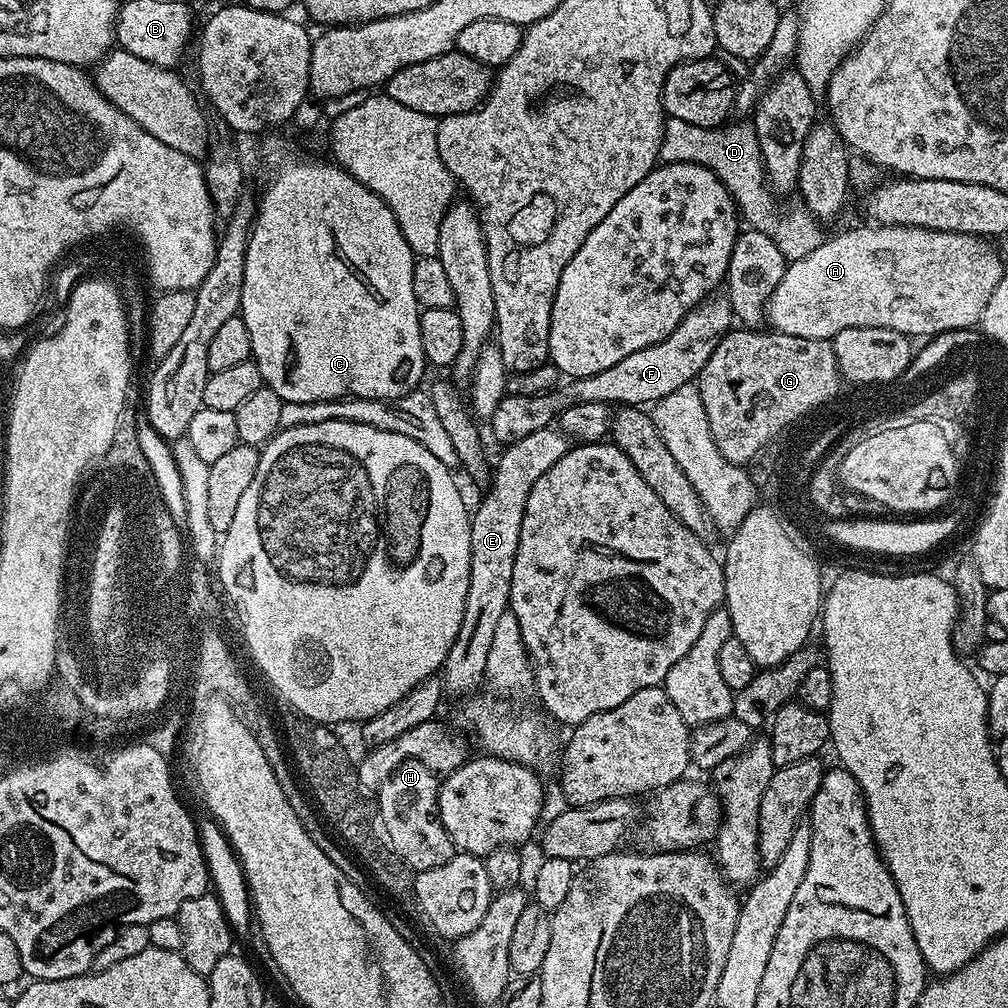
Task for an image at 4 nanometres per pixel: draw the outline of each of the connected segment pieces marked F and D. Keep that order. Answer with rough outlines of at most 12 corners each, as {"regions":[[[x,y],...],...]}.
{"regions":[[[713,294],[669,336],[547,394],[505,395],[488,419],[507,446],[578,402],[657,404],[693,383],[733,331]],[[663,121],[660,160],[709,168],[743,223],[785,261],[824,244],[804,206],[783,212],[748,122]]]}

